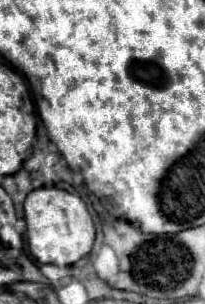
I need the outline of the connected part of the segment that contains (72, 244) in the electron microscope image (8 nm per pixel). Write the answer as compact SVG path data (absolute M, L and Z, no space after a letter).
M37 188L25 200L25 222L29 250L37 262L71 266L93 248L95 226L93 218L87 212L85 202L77 194L69 194L59 188Z

